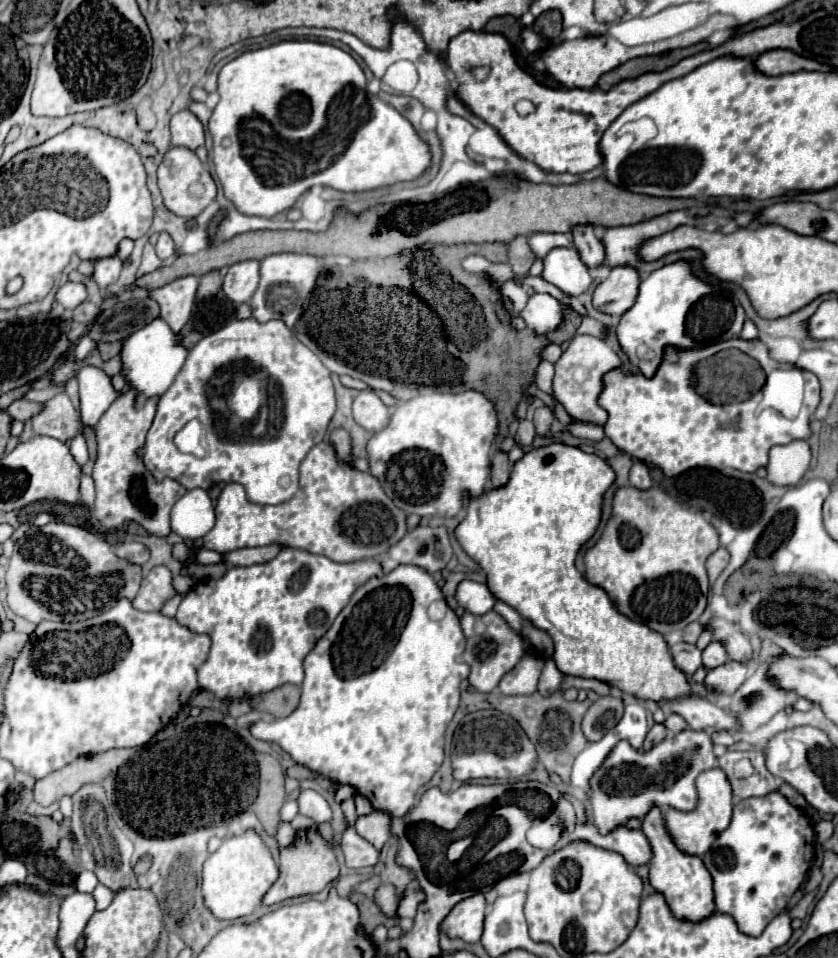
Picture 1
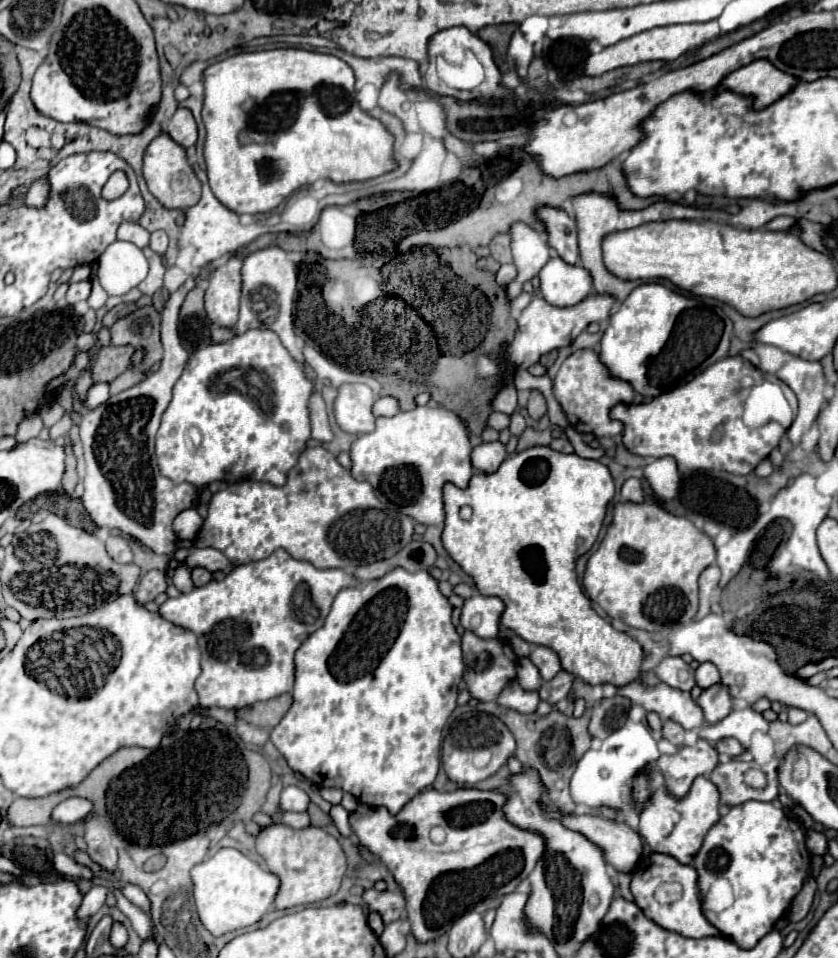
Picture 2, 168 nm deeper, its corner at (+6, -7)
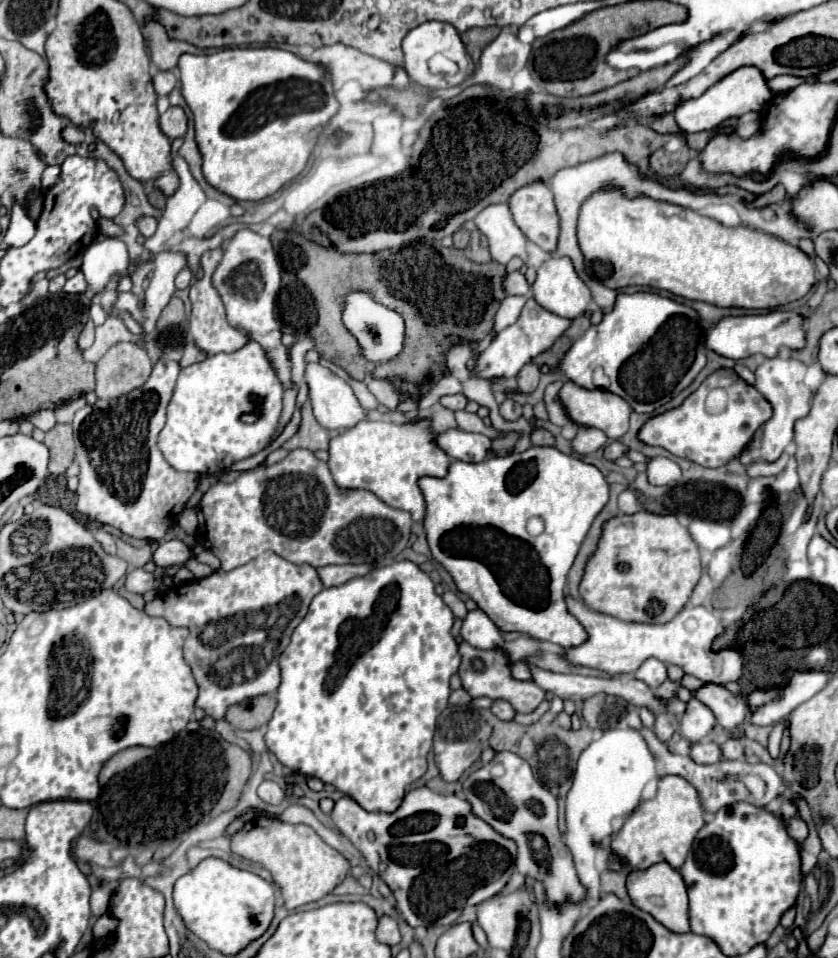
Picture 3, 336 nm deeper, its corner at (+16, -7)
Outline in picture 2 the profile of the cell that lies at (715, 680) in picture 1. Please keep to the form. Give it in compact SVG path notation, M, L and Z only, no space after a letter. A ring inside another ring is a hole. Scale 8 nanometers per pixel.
M724 685L710 687L710 691L702 691L702 695L698 699L698 707L704 713L706 723L714 725L714 723L722 721L730 713L732 697L728 695L728 689Z

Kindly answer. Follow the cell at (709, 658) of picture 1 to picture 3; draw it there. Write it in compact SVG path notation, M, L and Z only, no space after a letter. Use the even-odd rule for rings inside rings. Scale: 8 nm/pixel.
M704 683L694 691L694 697L712 709L718 719L718 725L722 725L724 729L734 729L746 721L748 703L742 697L732 695L722 685Z

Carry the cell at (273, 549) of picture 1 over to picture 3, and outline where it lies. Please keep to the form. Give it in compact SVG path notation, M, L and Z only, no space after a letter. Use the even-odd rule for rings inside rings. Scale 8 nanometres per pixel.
M172 539L172 541L160 541L158 549L154 551L154 563L158 567L172 567L172 565L186 565L186 561L194 559L196 551L192 547L188 547L186 543L182 543L180 539Z

